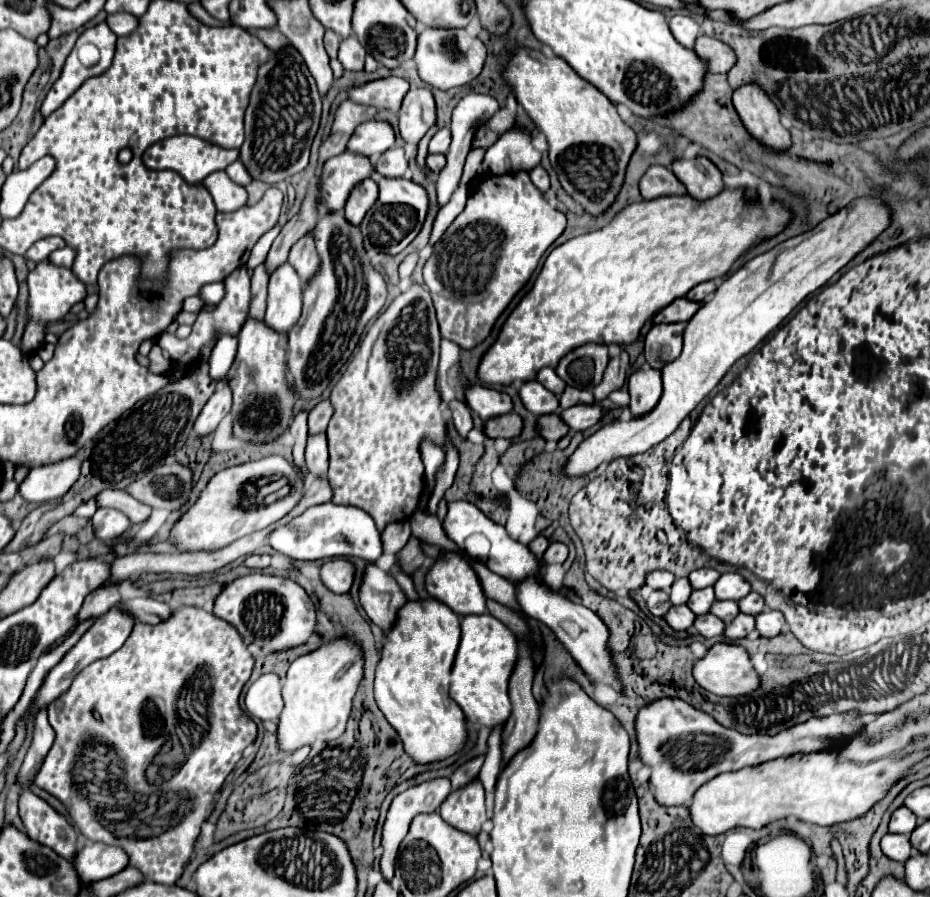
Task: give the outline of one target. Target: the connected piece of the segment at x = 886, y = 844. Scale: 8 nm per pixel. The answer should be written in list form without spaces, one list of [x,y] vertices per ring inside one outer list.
[[[886,834],[880,842],[884,856],[888,856],[890,860],[896,862],[906,862],[912,854],[912,846],[910,846],[910,838],[906,834]]]

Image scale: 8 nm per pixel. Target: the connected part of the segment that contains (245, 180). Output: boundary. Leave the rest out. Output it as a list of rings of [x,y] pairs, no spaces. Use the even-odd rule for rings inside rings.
[[[240,160],[232,162],[232,164],[226,168],[226,174],[230,176],[230,180],[232,180],[232,182],[236,182],[236,184],[240,184],[240,186],[248,186],[248,184],[252,182],[250,174],[246,172],[246,168],[242,166],[242,162],[240,162]]]

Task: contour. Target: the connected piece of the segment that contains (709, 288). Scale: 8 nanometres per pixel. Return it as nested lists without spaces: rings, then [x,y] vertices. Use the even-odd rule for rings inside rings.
[[[702,282],[702,284],[698,284],[698,286],[694,286],[688,294],[686,294],[686,298],[688,300],[692,300],[692,302],[702,302],[708,294],[712,294],[716,290],[716,284],[714,282]]]

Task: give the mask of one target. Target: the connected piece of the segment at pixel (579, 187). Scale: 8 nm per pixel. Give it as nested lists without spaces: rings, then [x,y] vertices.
[[[520,48],[514,52],[512,62],[504,72],[504,78],[510,84],[512,92],[516,94],[518,102],[532,118],[532,122],[540,128],[540,132],[544,132],[550,146],[550,164],[566,194],[574,202],[578,202],[584,208],[584,212],[588,212],[590,216],[602,216],[614,204],[624,184],[628,162],[638,146],[634,130],[622,122],[622,118],[616,112],[616,106],[598,88],[594,88],[590,82],[580,78],[568,66],[568,62],[558,56],[546,58],[542,52]]]

